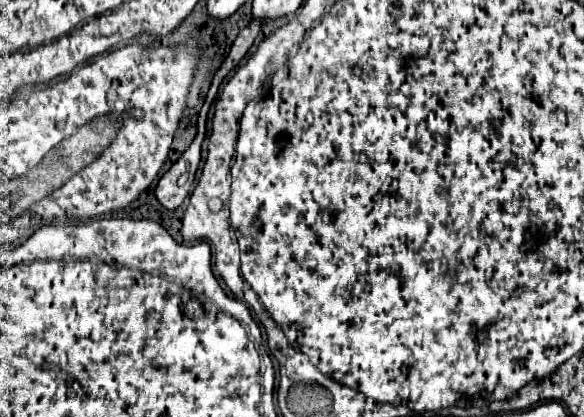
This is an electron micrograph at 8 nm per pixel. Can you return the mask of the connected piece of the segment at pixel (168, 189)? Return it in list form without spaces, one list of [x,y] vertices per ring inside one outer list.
[[[208,92],[208,98],[200,110],[198,118],[198,134],[194,142],[184,150],[184,154],[174,162],[174,166],[160,178],[156,186],[156,198],[162,206],[174,210],[182,204],[182,200],[194,190],[194,174],[200,164],[200,146],[206,138],[206,114],[210,108],[210,102],[214,98],[214,92]]]

